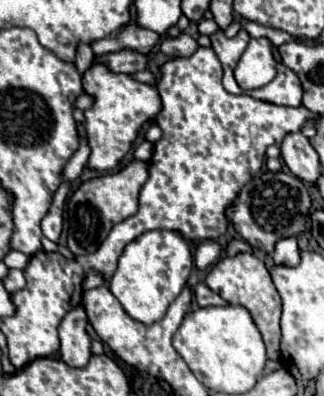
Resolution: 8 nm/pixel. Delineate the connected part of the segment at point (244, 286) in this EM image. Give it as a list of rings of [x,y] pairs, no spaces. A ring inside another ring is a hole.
[[[237,253],[235,257],[223,257],[209,269],[205,283],[225,301],[229,301],[233,305],[243,305],[251,311],[253,321],[263,335],[263,341],[267,347],[267,357],[273,361],[279,361],[279,357],[281,357],[281,347],[279,347],[279,343],[281,343],[281,325],[279,325],[281,297],[271,281],[271,275],[269,275],[265,263],[259,257],[255,257],[253,253]]]

